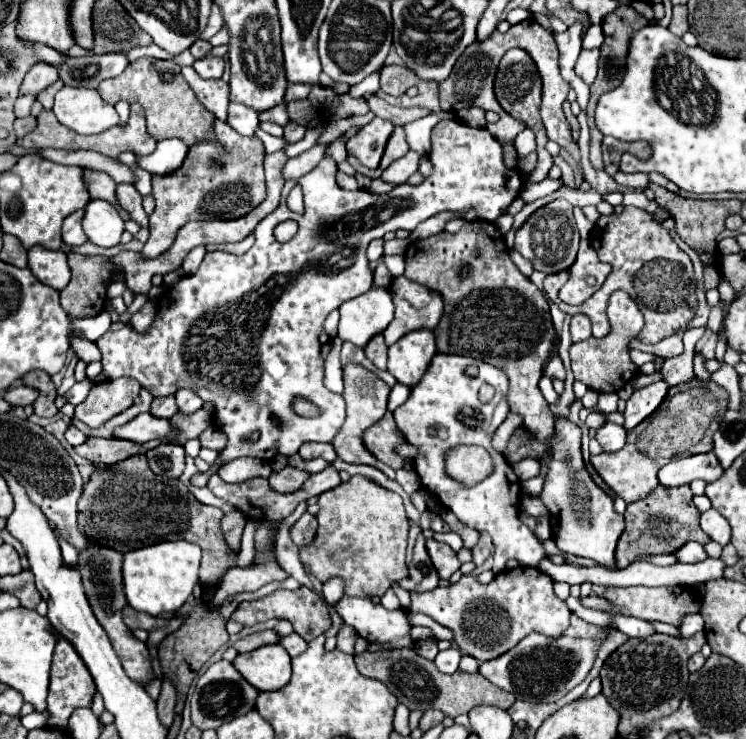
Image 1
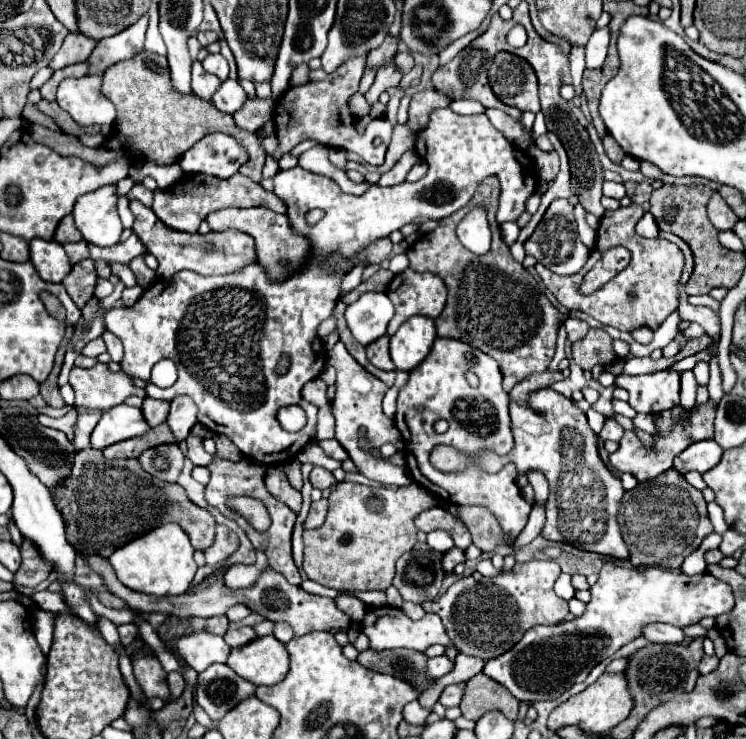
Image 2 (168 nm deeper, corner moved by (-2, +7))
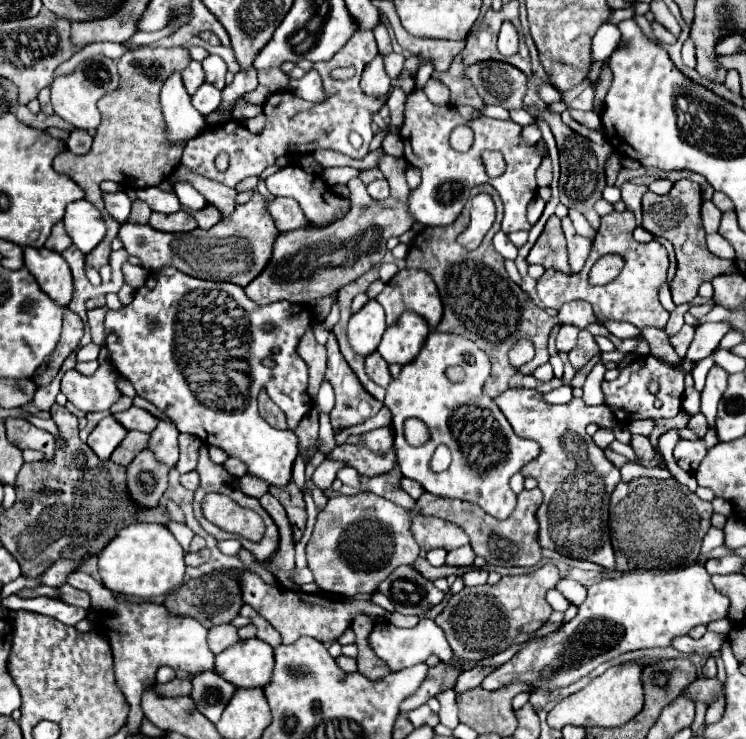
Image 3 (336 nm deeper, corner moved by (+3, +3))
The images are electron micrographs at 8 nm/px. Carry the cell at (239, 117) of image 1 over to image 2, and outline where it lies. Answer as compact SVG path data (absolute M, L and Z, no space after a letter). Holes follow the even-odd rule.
M225 80L221 84L221 88L215 92L213 100L211 100L221 112L225 114L235 114L237 110L241 110L247 102L247 94L241 88L241 84L237 80Z

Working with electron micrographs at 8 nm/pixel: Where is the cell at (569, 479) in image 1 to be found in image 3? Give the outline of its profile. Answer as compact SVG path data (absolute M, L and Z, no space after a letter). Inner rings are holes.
M510 388L494 402L506 418L516 420L514 426L520 436L536 440L542 448L542 454L522 468L522 474L536 478L538 488L544 492L544 502L538 510L540 546L568 558L588 560L614 570L616 558L608 532L608 504L616 484L620 482L620 474L618 468L608 462L604 450L586 434L586 426L590 423L617 424L614 414L610 414L604 404L586 406L582 398L572 398L568 404L552 406L542 400L540 392L526 388Z

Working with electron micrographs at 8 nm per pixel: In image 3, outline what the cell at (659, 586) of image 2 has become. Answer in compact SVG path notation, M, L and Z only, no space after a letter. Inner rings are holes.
M702 564L668 570L668 572L664 572L664 570L624 572L624 576L620 576L620 578L606 578L606 580L592 584L588 588L586 600L578 606L578 614L574 620L570 620L558 632L554 632L542 640L534 640L534 642L526 644L526 648L520 654L516 654L510 662L496 668L490 676L486 676L482 680L482 688L492 692L492 690L508 686L516 680L530 682L536 690L540 690L540 688L554 690L560 686L568 686L568 684L576 682L578 678L582 678L584 674L592 672L600 662L608 662L610 658L616 658L620 654L626 654L626 652L632 652L638 648L668 648L674 638L686 636L690 632L690 628L694 628L698 624L708 626L710 622L724 618L728 614L728 608L730 608L730 600L712 586L710 574L706 572L706 568Z

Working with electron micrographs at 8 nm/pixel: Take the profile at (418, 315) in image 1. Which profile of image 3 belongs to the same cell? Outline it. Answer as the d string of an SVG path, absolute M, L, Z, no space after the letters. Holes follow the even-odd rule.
M400 270L376 296L376 300L386 310L388 326L394 324L396 318L406 310L420 314L430 324L430 328L436 328L442 320L440 294L432 276L424 270Z

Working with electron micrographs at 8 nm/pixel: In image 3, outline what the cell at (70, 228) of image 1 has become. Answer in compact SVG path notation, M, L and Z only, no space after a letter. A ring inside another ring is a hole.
M58 222L58 224L52 228L52 234L50 234L50 238L46 240L44 246L46 246L48 250L54 250L54 252L64 252L70 244L72 244L72 240L70 240L70 236L66 234L64 224Z

